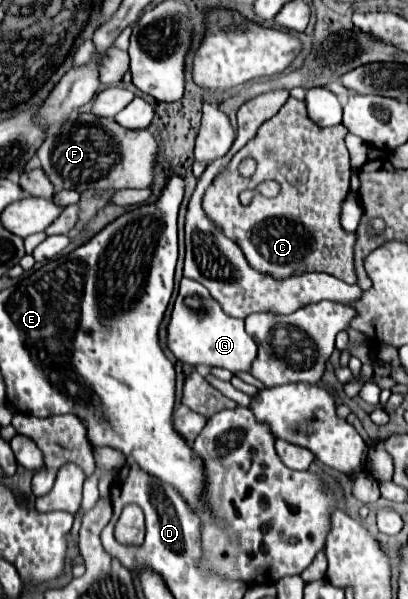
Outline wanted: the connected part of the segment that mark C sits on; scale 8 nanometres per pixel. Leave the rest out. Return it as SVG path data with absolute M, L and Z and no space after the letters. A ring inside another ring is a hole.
M289 98L277 116L273 120L267 120L257 136L249 140L223 168L213 184L207 188L203 196L203 212L213 220L213 224L229 236L237 246L243 250L249 266L263 276L271 276L273 280L283 280L295 274L303 272L325 272L331 274L347 284L355 284L355 266L353 266L353 244L355 244L355 234L347 234L337 216L341 214L341 202L345 200L349 192L349 178L351 178L351 166L349 166L349 152L345 146L345 134L347 130L337 124L333 128L317 128L305 112L305 104L301 100ZM243 158L253 158L257 162L257 170L251 178L243 178L237 172L237 166ZM263 180L275 180L279 182L281 190L277 198L263 198L263 196L253 196L249 204L239 202L239 194L243 190L253 190L259 182Z

